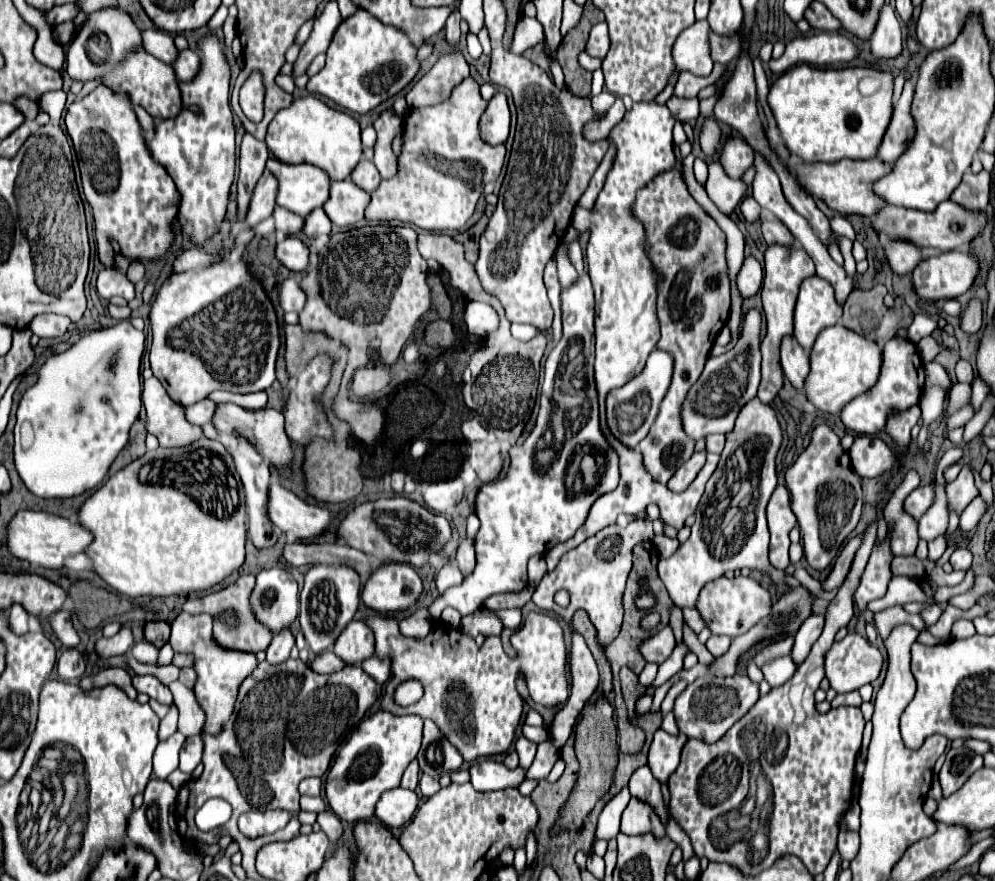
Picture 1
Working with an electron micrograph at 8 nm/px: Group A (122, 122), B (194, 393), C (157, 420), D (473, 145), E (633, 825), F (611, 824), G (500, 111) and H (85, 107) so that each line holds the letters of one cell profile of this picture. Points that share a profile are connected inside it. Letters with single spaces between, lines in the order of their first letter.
A H
B
C
D
E
F
G

